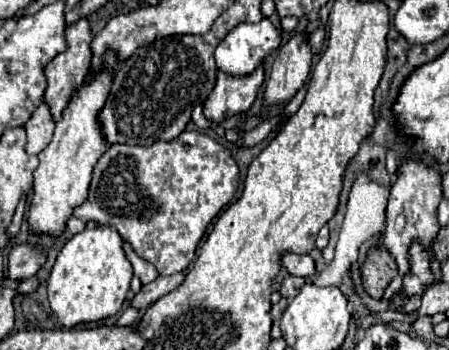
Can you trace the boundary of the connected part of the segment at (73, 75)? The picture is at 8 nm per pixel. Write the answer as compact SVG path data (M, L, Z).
M83 18L73 26L67 26L65 30L65 38L67 38L67 50L63 50L61 54L57 54L45 68L45 76L47 76L47 90L45 90L45 102L51 108L53 120L57 122L69 102L69 98L73 96L73 92L83 84L87 72L89 72L89 64L91 64L91 50L89 50L89 42L93 40L91 36L91 28L89 22Z

